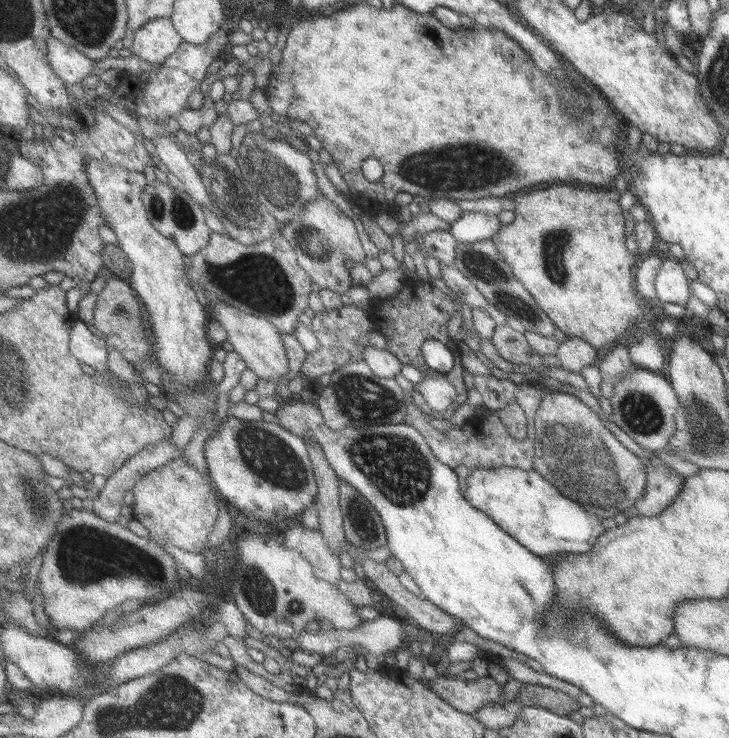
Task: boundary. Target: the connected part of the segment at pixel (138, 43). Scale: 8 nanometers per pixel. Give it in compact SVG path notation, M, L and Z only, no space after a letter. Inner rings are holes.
M169 18L153 19L134 33L132 36L131 52L139 57L145 67L152 67L155 64L163 64L169 56L179 50L184 40L175 28L173 21Z

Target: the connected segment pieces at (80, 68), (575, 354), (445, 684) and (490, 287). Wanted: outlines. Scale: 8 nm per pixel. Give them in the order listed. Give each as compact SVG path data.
M54 37L51 38L50 44L47 46L51 67L68 86L77 89L80 82L93 74L97 61L88 57L78 48L69 46L69 44Z
M565 336L554 352L559 368L578 373L581 368L598 362L601 352L575 336Z
M439 674L425 684L443 702L463 714L471 715L483 705L503 702L502 686L489 676L465 682Z
M481 240L475 244L465 245L457 243L455 246L454 266L479 290L479 294L493 304L493 308L503 311L506 316L519 320L521 326L527 332L534 332L544 337L553 336L556 326L547 318L547 314L533 302L529 292L521 286L518 280L513 278L507 264L500 260L490 240Z

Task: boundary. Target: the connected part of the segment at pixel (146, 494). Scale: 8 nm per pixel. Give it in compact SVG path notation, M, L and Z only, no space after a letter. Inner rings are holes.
M184 451L179 458L143 475L135 483L132 492L135 500L133 516L148 530L150 538L155 542L171 543L189 552L201 553L201 550L205 550L203 546L207 546L211 531L215 530L217 519L219 519L219 500L215 496L217 492L215 492L214 484L207 482L203 474L187 462Z

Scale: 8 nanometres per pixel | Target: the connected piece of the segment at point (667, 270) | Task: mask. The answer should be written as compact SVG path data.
M663 253L659 271L653 279L657 303L669 302L669 304L684 306L690 296L688 281L679 263L672 262Z

